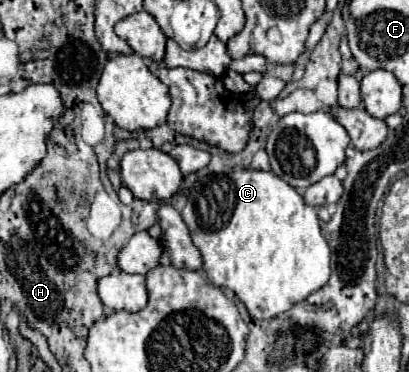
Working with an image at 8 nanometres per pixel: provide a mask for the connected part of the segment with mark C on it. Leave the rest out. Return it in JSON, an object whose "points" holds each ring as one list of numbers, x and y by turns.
{"points":[[227,170,223,174,203,174,193,184,181,216,189,228,193,244,203,256,203,270,211,284,229,288,259,320,275,318,311,292,323,288,331,274,331,250,323,228,336,210,335,204,309,206,303,196,271,170]]}

